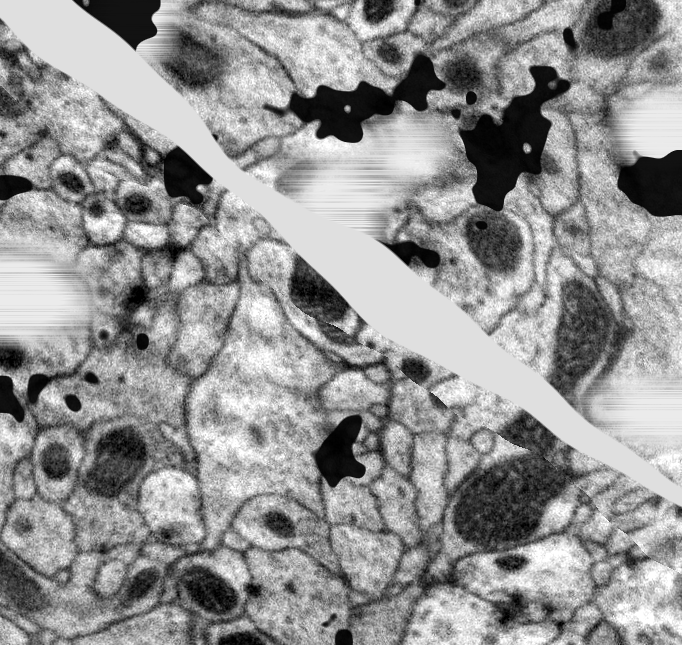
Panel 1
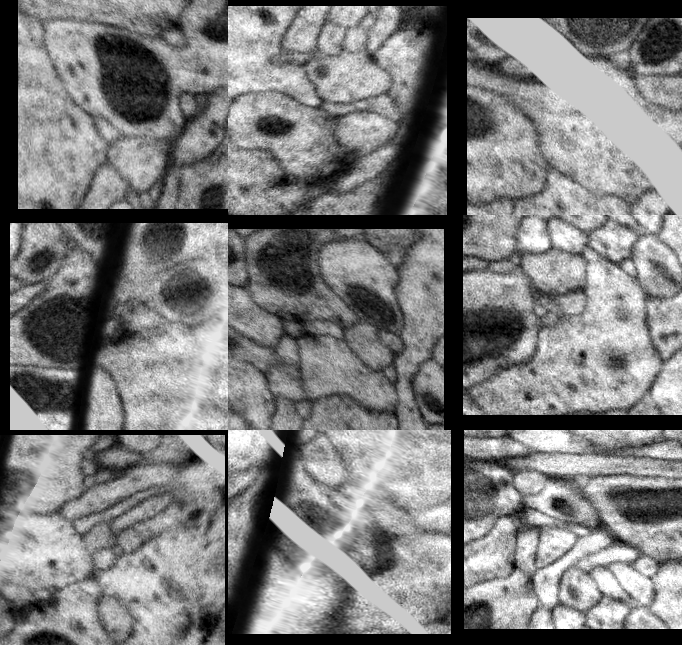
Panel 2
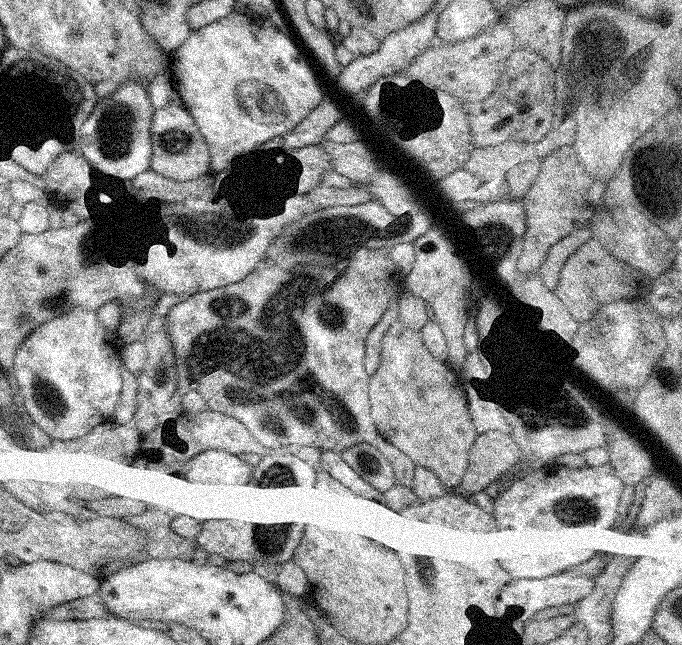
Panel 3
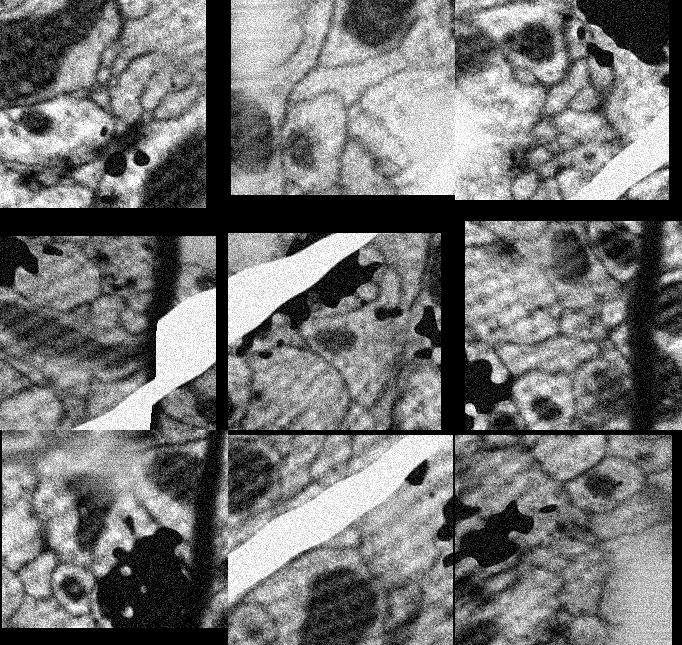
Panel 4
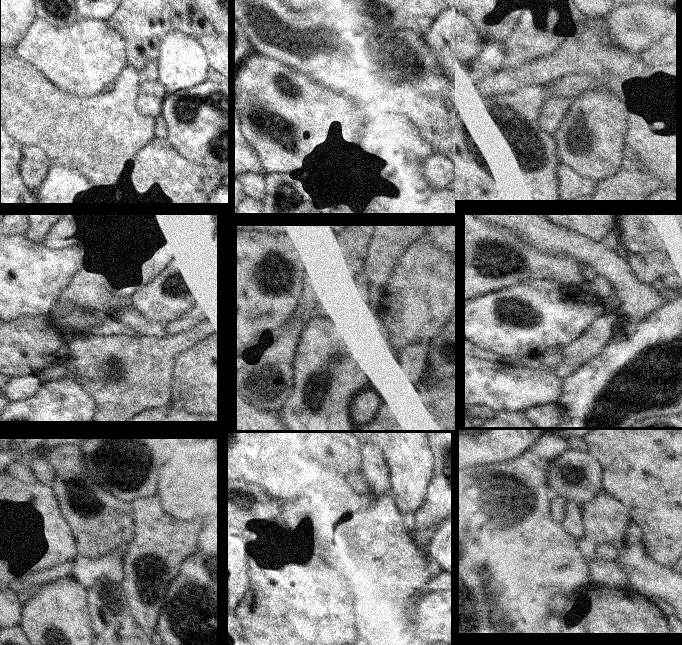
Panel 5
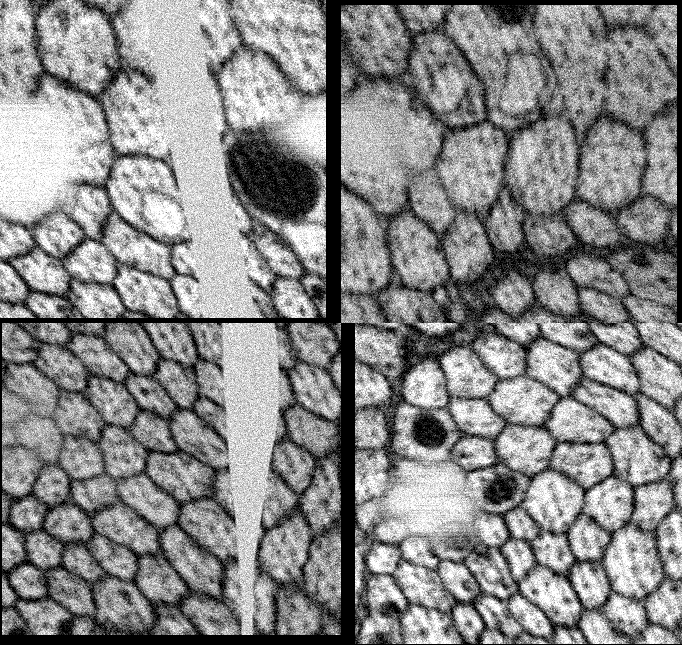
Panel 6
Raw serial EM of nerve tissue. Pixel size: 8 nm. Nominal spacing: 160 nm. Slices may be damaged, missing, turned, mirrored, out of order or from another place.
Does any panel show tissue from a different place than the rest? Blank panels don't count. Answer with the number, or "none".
6

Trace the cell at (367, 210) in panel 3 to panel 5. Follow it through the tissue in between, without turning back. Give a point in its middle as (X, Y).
(576, 476)

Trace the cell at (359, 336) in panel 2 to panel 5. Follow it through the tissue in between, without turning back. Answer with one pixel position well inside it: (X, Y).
(105, 134)

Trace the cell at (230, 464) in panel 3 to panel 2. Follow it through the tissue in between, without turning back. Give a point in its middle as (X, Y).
(359, 274)

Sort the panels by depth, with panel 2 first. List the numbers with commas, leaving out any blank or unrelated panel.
2, 1, 4, 5, 3

